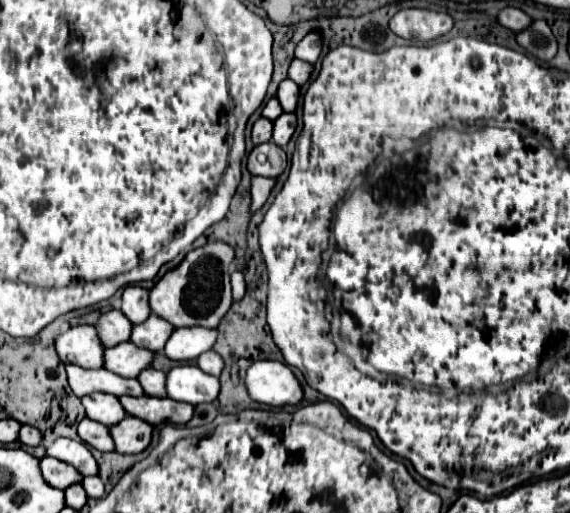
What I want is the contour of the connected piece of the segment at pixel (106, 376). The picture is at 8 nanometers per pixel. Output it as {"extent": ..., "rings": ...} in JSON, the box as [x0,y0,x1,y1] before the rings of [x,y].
{"extent":[67,364,143,398],"rings":[[[67,364],[67,376],[69,376],[69,386],[75,392],[75,396],[83,398],[93,392],[105,392],[105,394],[115,394],[119,396],[143,396],[143,388],[139,380],[135,378],[123,378],[117,376],[105,368],[99,370],[87,370],[75,364]]]}

